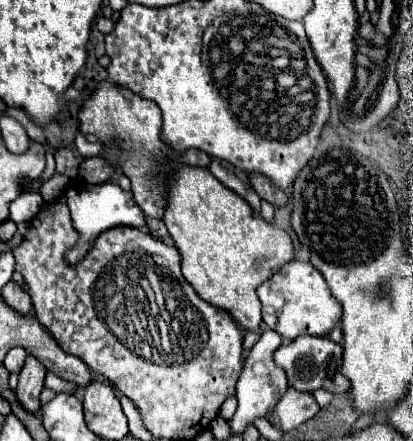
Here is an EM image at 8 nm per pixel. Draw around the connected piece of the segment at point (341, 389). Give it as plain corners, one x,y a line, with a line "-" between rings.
311,335
297,337
295,341
281,345
273,353
275,363
283,367
283,371
287,373
289,387
297,391
305,391
305,393
311,393
317,389
327,389
331,393
345,393
349,389
349,381
341,373
341,357
343,357
343,347
339,343
333,343
325,335
323,337
311,337

